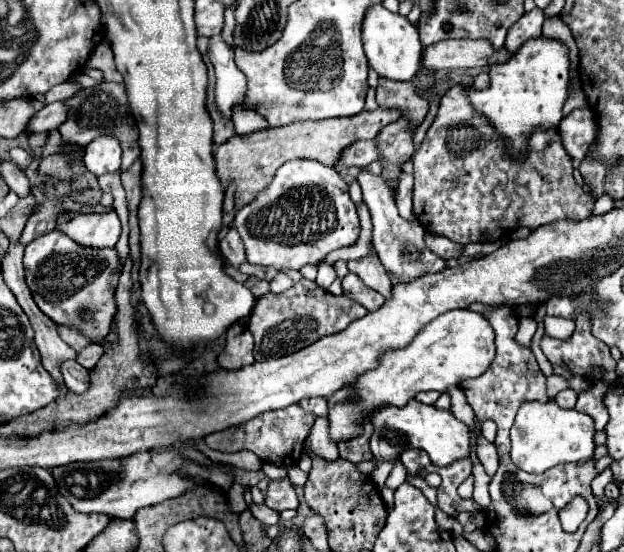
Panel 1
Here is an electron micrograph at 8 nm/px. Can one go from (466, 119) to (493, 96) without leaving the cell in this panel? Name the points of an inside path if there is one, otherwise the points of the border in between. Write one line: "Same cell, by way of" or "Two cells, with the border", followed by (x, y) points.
Two cells, with the border (472, 87), (469, 92), (471, 106), (474, 106), (477, 114), (485, 115), (496, 131)

